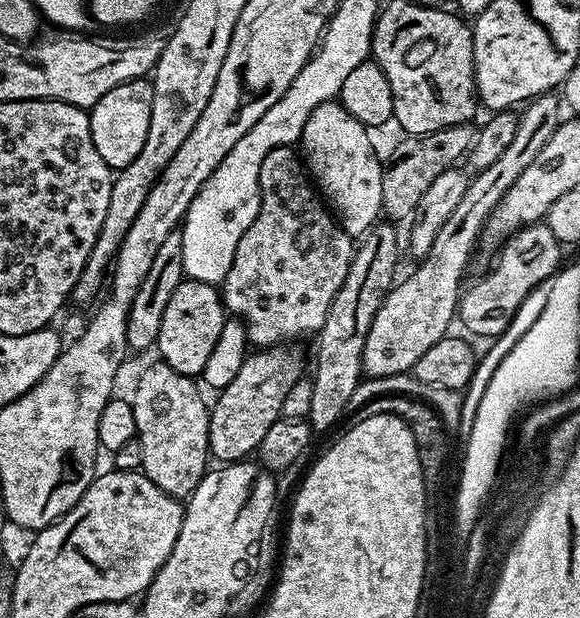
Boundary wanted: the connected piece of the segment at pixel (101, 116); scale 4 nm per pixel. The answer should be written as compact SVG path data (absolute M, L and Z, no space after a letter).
M148 79L128 80L115 90L107 90L103 98L89 112L91 126L91 142L95 142L95 150L99 150L99 158L107 162L114 170L125 168L147 142L147 126L151 126L151 98L153 85Z

